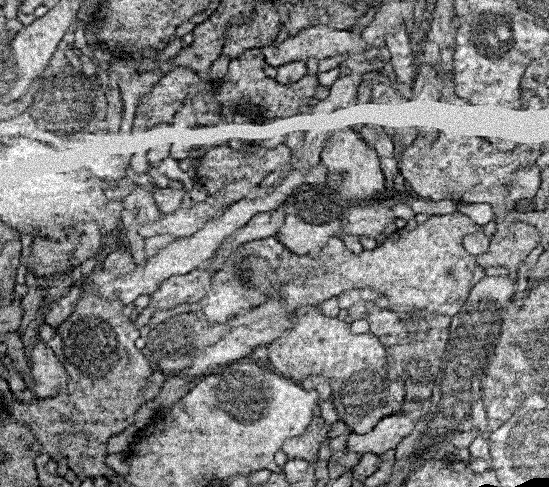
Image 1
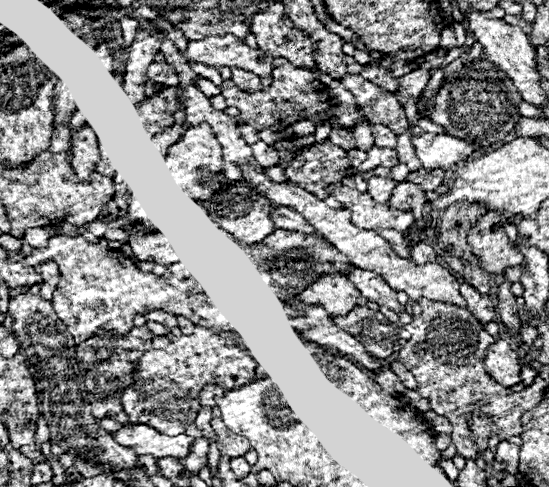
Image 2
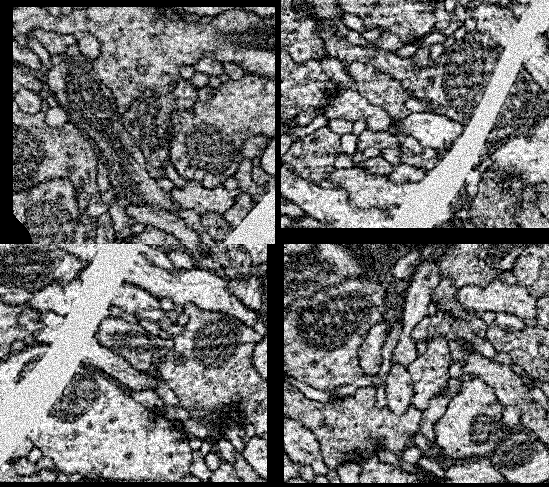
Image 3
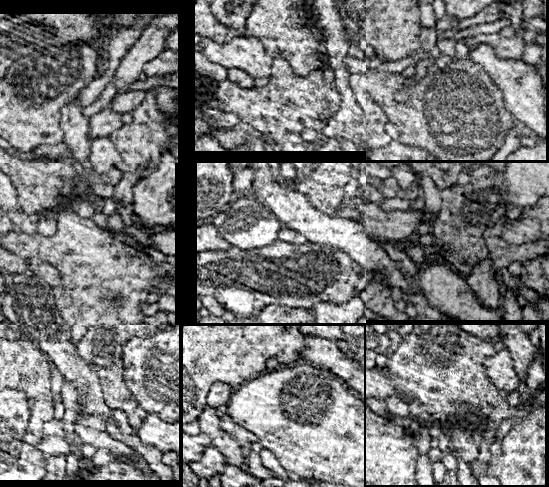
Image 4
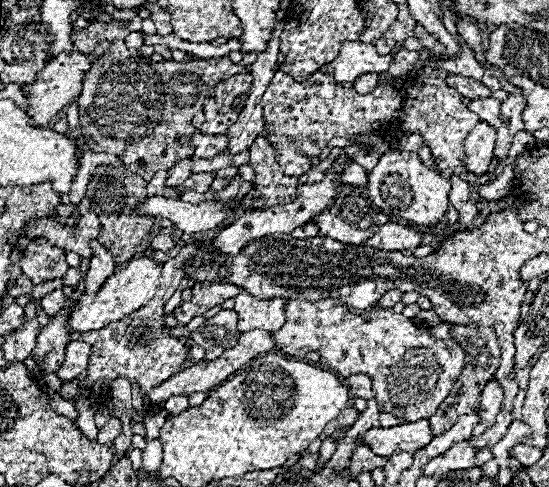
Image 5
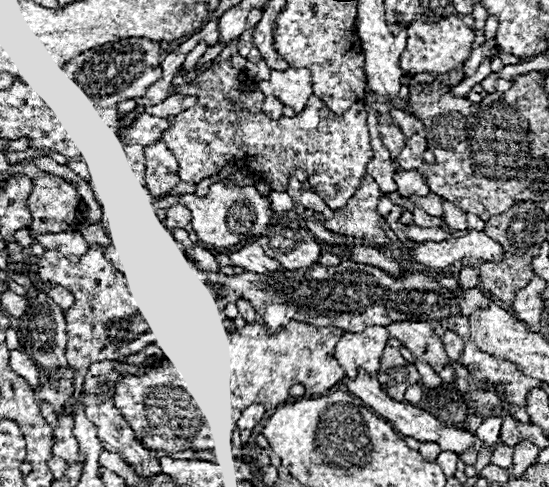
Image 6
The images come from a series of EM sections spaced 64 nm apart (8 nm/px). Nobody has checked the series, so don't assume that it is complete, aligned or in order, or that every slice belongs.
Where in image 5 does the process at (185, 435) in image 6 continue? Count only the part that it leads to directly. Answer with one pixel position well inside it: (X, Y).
(411, 374)

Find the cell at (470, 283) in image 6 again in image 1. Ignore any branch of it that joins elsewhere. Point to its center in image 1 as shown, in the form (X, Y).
(118, 264)

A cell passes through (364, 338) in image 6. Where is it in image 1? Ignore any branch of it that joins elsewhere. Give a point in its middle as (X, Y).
(226, 295)

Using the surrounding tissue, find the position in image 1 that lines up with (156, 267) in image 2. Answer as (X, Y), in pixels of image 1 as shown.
(358, 245)

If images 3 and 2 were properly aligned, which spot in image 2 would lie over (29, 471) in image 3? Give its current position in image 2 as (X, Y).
(246, 470)

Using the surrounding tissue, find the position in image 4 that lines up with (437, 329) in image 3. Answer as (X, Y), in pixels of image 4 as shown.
(148, 102)

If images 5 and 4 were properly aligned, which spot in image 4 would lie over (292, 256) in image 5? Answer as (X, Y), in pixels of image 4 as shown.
(310, 263)

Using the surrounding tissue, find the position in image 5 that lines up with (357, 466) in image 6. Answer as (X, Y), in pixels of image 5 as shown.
(247, 428)

